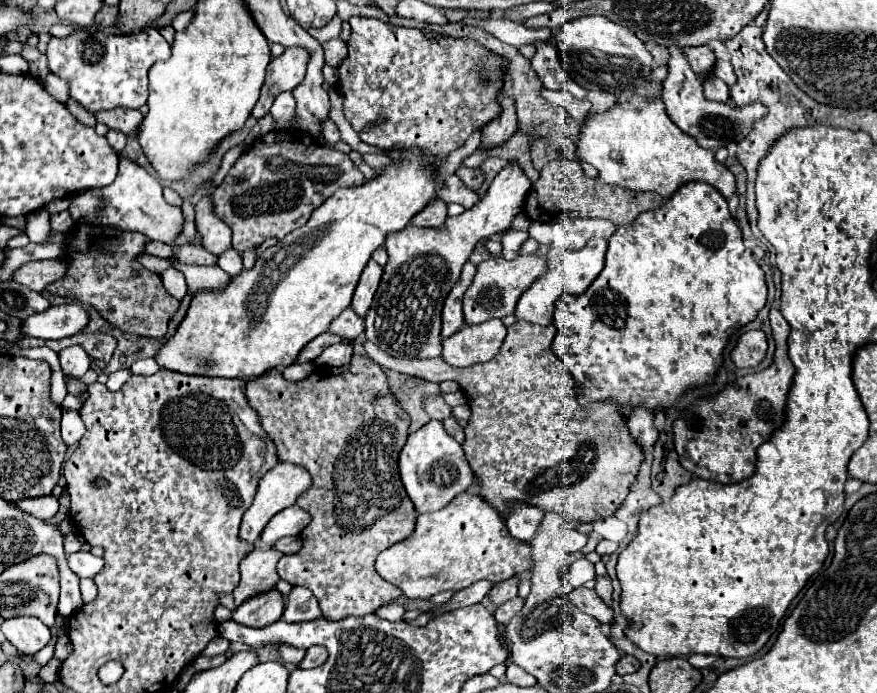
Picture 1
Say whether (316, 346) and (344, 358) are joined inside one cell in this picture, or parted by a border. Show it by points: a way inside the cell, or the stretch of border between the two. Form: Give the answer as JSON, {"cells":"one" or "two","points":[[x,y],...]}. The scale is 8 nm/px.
{"cells":"two","points":[[314,361],[315,358],[317,358],[319,354],[322,354],[328,347],[338,344],[339,342],[345,341]]}

